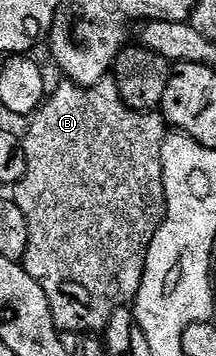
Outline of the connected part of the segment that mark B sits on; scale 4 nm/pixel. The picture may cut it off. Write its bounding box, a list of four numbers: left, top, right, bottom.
[16,78,168,333]

